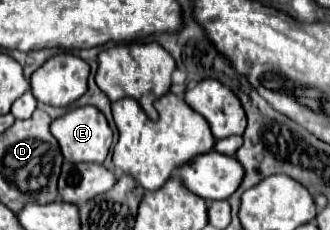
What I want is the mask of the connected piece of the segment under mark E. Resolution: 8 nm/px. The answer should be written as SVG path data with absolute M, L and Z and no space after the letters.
M80 106L80 108L66 112L64 116L52 120L50 130L60 144L62 156L68 162L98 162L98 164L102 164L112 146L112 130L106 122L106 116L96 106Z

